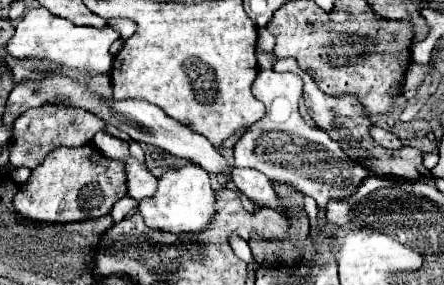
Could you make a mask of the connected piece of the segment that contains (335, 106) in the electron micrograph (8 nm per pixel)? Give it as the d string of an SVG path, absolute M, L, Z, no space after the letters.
M291 56L291 58L275 58L273 60L273 70L275 72L293 72L293 74L299 74L303 78L303 100L305 100L305 108L309 112L309 116L313 118L313 122L323 128L323 130L329 130L331 138L335 138L339 142L339 146L343 148L343 152L349 154L349 158L353 162L359 162L361 166L367 166L369 170L373 170L375 174L379 176L393 176L393 178L407 178L407 180L419 180L419 172L417 168L423 164L423 154L421 150L417 148L411 148L411 146L405 146L401 150L387 150L383 146L379 146L371 134L369 134L369 128L373 126L369 118L365 118L361 114L361 108L355 98L331 98L327 94L323 94L317 84L313 82L311 76L307 76L307 72L303 72L297 64L297 60Z

